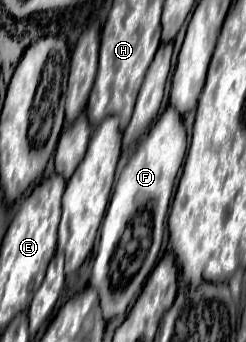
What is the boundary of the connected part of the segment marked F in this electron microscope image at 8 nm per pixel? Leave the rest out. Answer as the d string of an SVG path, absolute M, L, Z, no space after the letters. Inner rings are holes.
M167 108L161 118L151 126L151 130L147 132L147 136L139 142L139 146L135 148L129 164L123 170L123 178L117 180L113 196L111 196L111 204L107 208L105 220L101 224L101 244L95 256L95 264L93 264L93 272L91 272L91 280L89 284L99 292L101 304L103 304L103 314L105 320L111 320L117 314L123 314L133 306L133 302L139 298L151 270L155 268L157 260L159 260L159 250L161 250L161 242L163 242L163 224L165 224L165 216L167 216L167 208L171 202L171 194L173 194L173 186L175 186L175 178L179 174L179 168L183 164L185 158L185 150L187 150L187 134L185 134L185 126L183 120L179 116L179 112L175 108ZM147 204L153 204L153 212L155 214L155 232L153 232L153 244L149 248L149 254L141 266L141 270L137 272L137 276L125 286L115 286L109 280L109 266L111 266L111 258L115 254L115 248L119 246L119 240L127 228L127 224L131 222L133 216L137 216L141 210L145 210Z

